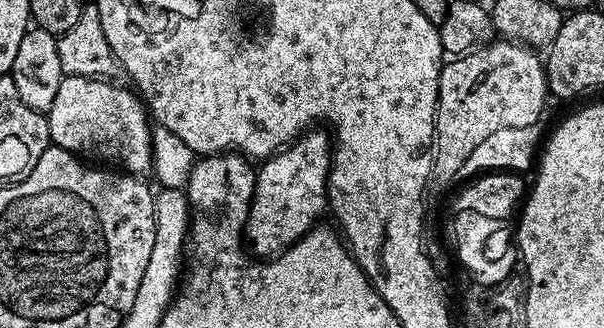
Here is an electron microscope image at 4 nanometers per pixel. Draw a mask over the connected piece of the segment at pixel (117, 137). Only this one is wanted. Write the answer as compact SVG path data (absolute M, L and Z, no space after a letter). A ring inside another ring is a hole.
M65 75L58 83L58 95L54 95L54 103L50 103L46 114L48 140L81 159L97 157L100 163L120 161L119 168L123 172L144 175L152 169L150 114L143 100L131 88L123 89L114 82L99 77Z

